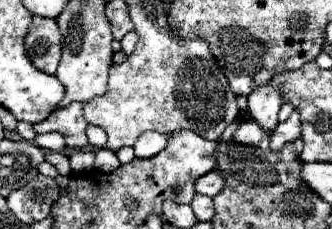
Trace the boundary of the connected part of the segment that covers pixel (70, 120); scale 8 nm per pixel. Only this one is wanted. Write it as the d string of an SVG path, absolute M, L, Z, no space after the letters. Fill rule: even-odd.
M69 104L69 106L65 106L65 108L55 110L47 120L43 120L43 122L39 122L39 124L33 124L33 130L35 130L35 132L61 132L61 134L65 136L67 146L69 146L69 148L75 148L75 150L89 146L85 128L87 128L87 120L83 118L83 104Z

